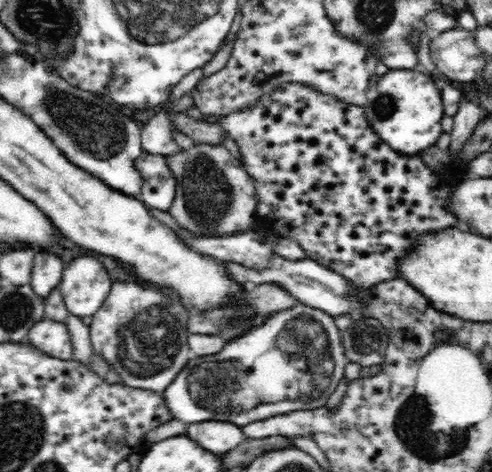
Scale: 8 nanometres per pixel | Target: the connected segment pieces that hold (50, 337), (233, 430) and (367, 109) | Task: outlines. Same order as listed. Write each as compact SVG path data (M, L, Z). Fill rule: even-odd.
M51 319L37 321L28 330L27 344L45 355L60 360L70 360L73 346L66 324Z
M206 420L187 425L185 434L205 451L224 454L244 440L242 430L242 426L234 426L232 421Z
M390 69L367 88L367 103L362 106L373 131L402 155L419 155L436 145L443 133L440 120L444 116L441 90L434 78L416 70Z

